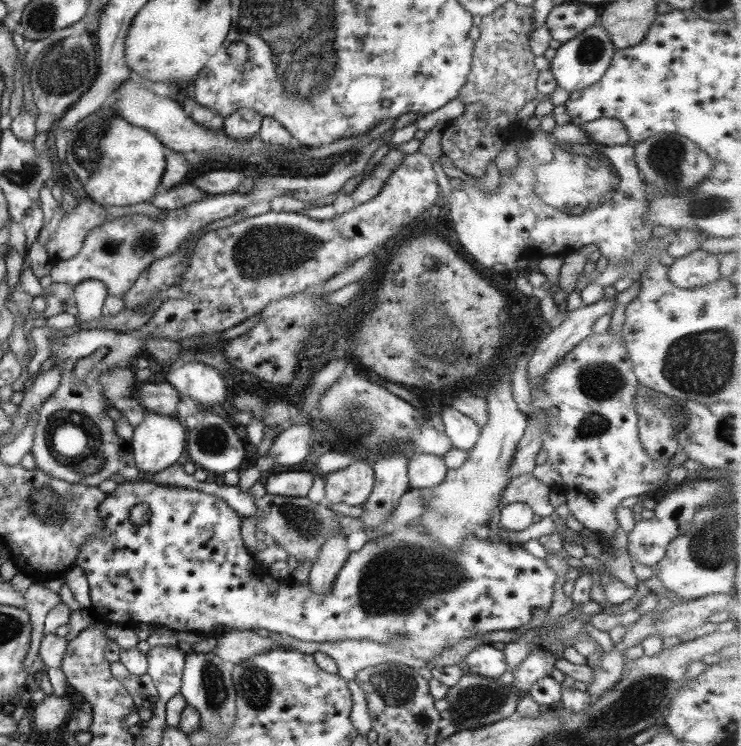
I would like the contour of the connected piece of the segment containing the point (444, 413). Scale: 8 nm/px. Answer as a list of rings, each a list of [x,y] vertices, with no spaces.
[[[443,405],[440,408],[440,415],[444,433],[451,441],[452,448],[471,450],[480,434],[480,426],[450,406]]]

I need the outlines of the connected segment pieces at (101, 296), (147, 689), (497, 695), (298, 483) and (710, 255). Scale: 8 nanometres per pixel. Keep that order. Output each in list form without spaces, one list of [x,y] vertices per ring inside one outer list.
[[[87,279],[73,287],[73,301],[77,314],[74,324],[89,327],[101,317],[101,307],[106,297],[105,284],[99,280]]]
[[[119,661],[108,663],[108,667],[110,673],[130,694],[136,711],[153,710],[158,692],[147,673],[133,676]]]
[[[464,672],[454,686],[448,687],[446,699],[449,703],[444,716],[445,721],[450,721],[461,730],[473,730],[515,716],[516,705],[525,692],[512,686],[503,685],[494,678],[480,677],[479,675]]]
[[[278,472],[269,474],[264,483],[267,494],[275,496],[305,497],[313,476],[308,472]]]
[[[695,250],[674,260],[668,267],[667,278],[673,287],[688,290],[711,284],[719,279],[715,251]]]

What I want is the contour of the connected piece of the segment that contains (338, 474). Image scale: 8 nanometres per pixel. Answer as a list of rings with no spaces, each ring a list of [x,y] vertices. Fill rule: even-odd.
[[[359,457],[347,468],[326,474],[323,478],[324,502],[343,502],[349,506],[363,504],[374,485],[374,470]]]

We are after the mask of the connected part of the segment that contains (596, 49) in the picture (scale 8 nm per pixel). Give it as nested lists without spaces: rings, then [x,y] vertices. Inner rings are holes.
[[[597,18],[587,30],[581,30],[575,38],[560,43],[559,47],[555,49],[555,55],[550,62],[549,68],[556,85],[568,93],[572,90],[590,87],[591,84],[597,82],[611,62],[615,48],[613,43],[607,38],[605,30],[599,24],[600,22]]]

